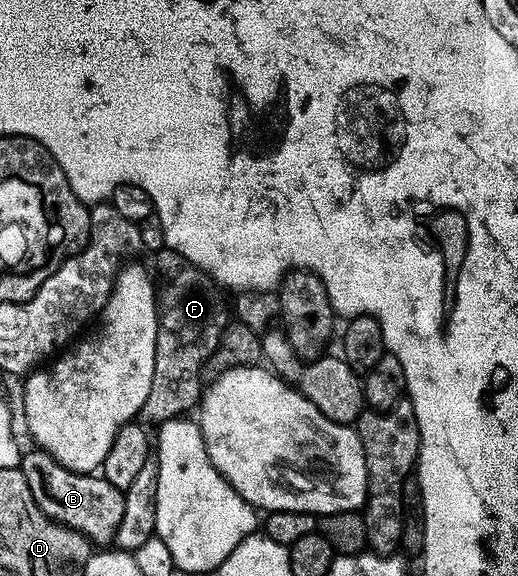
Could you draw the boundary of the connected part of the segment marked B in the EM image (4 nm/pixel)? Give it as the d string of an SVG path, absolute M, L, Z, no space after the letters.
M39 450L25 451L20 457L19 470L30 482L34 502L57 524L83 534L96 546L108 546L115 541L116 531L122 522L124 492L110 486L103 475L72 472L50 454Z

